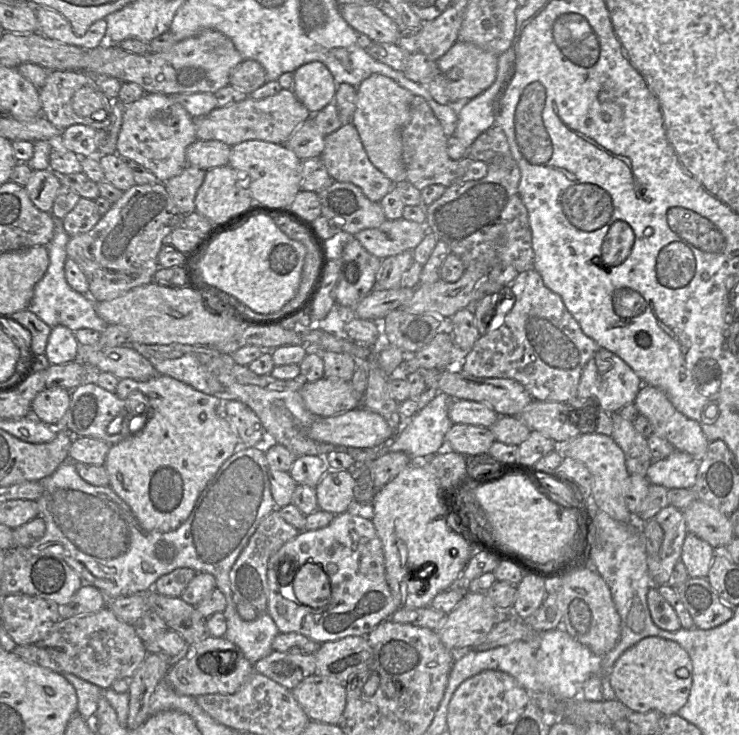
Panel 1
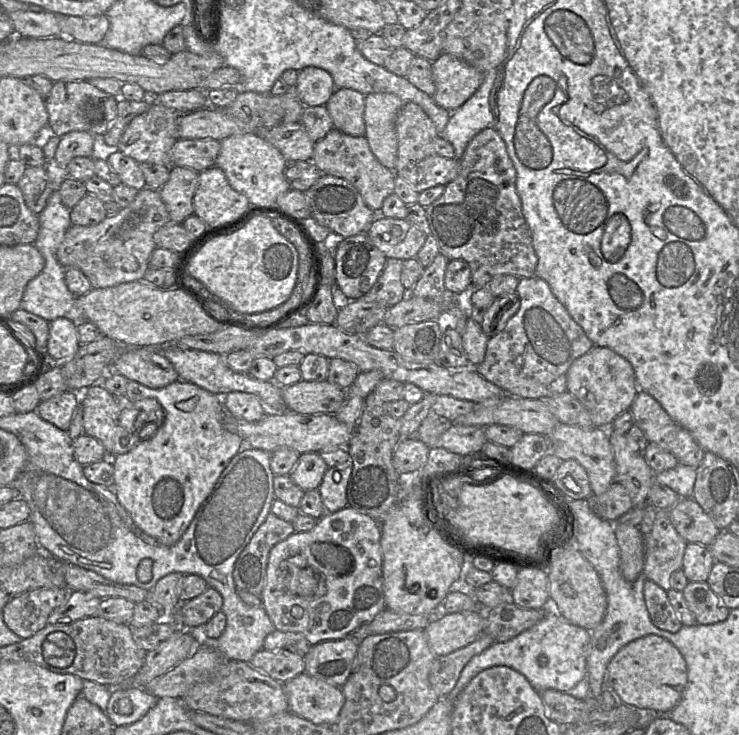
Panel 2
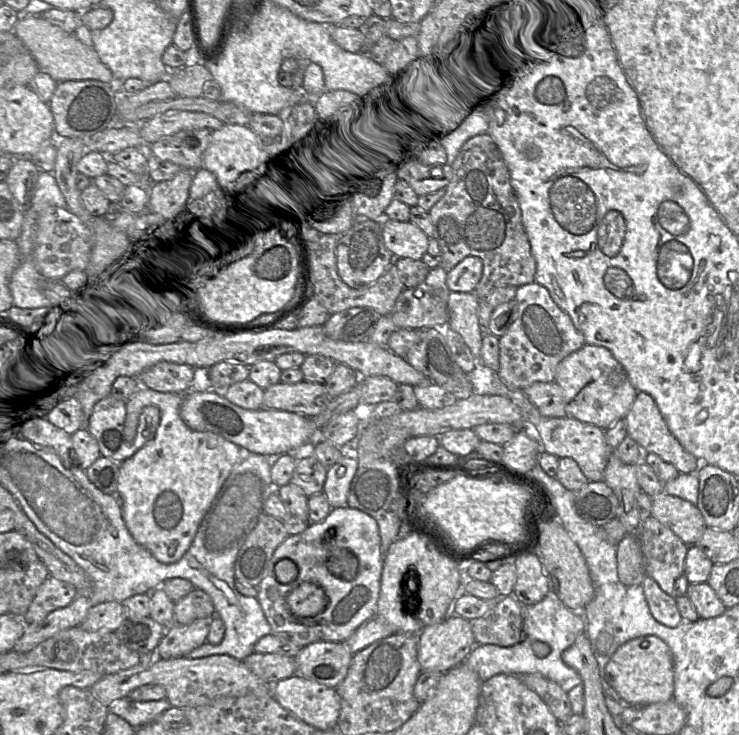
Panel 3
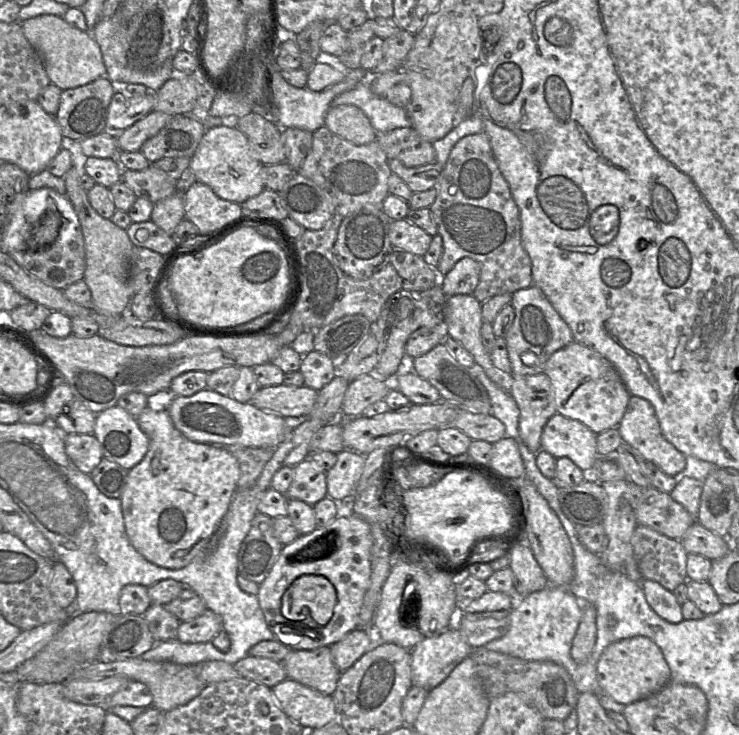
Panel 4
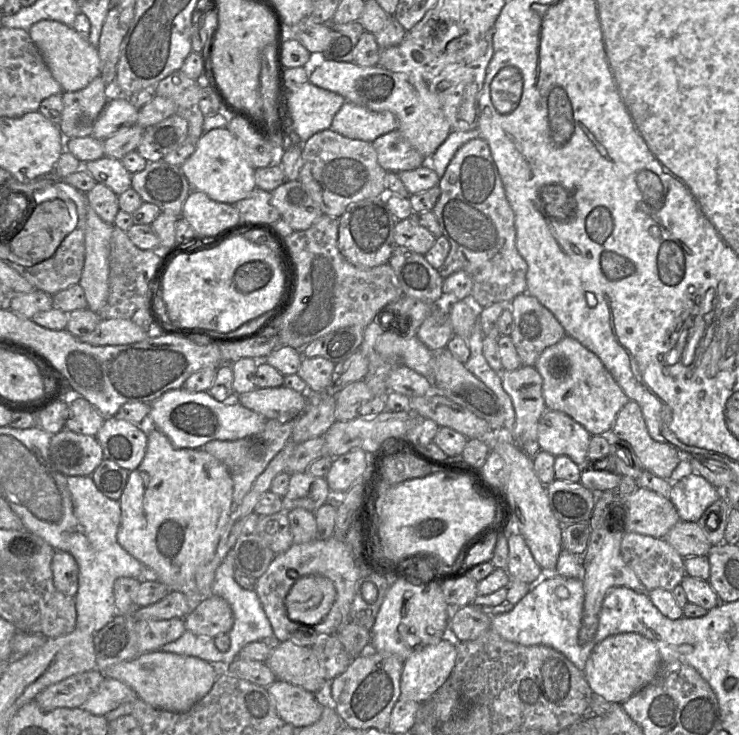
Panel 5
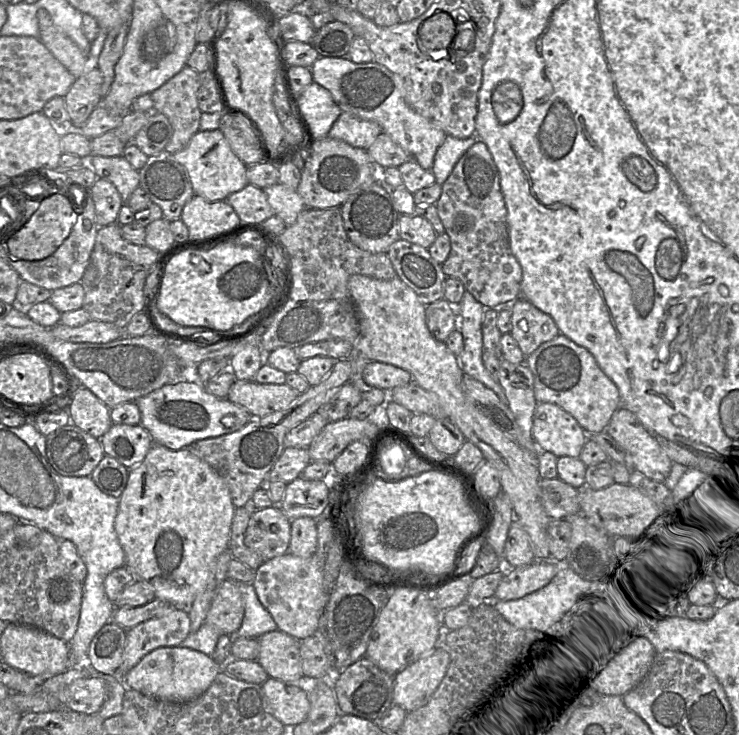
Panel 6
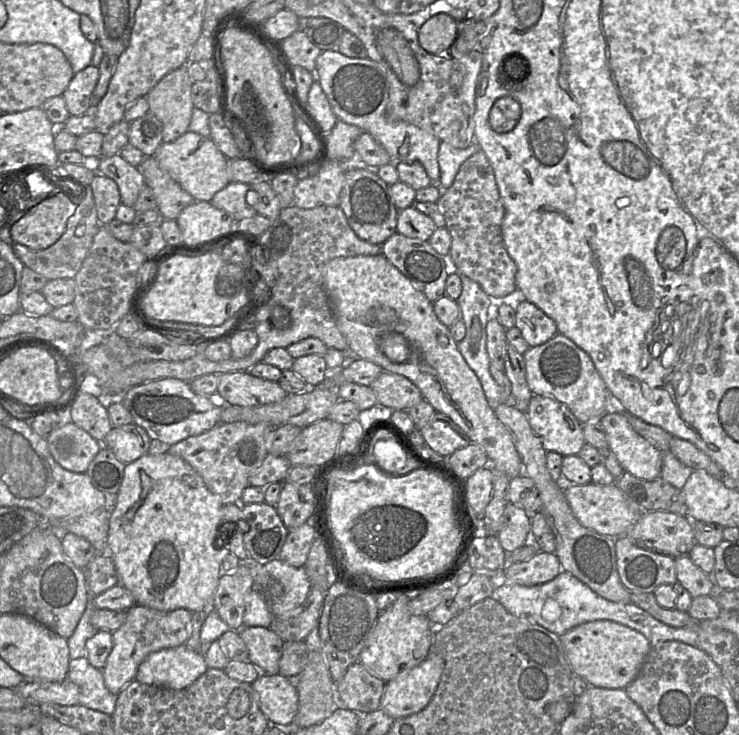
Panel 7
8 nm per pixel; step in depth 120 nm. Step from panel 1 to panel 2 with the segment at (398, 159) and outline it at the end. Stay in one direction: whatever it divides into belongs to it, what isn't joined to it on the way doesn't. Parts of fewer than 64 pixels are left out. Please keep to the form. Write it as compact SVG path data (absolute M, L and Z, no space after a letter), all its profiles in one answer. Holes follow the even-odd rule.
M372 93L365 96L365 138L378 161L395 170L398 138L396 118L404 102L392 93Z

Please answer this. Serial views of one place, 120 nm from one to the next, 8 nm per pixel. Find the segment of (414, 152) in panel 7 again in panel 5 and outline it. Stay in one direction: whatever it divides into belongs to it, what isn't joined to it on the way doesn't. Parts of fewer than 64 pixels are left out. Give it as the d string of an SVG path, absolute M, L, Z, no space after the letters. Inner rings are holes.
M325 60L310 74L308 82L371 111L391 112L397 119L397 130L427 159L452 131L436 97L429 90L417 90L403 73L395 73L379 65L361 67L354 62Z

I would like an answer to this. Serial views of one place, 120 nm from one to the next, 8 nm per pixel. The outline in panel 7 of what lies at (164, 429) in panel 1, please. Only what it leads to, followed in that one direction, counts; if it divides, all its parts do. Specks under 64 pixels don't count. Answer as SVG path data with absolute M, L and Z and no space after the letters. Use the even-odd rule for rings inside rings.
M168 452L158 455L147 453L134 462L125 465L124 477L120 489L115 496L115 506L109 520L107 554L109 554L114 561L119 583L132 593L136 604L159 611L172 611L185 608L191 612L206 611L208 614L214 610L212 601L219 583L221 564L230 553L228 546L222 545L217 539L218 534L218 536L223 536L227 542L223 522L223 508L224 504L220 497L212 493L202 477L189 463L180 457L171 455Z

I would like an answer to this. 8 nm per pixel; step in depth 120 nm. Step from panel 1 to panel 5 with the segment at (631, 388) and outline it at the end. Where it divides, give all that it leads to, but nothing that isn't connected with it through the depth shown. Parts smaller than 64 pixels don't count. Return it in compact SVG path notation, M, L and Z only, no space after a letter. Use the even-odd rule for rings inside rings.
M566 335L547 347L534 367L543 379L542 394L548 409L569 415L592 436L610 436L615 419L629 398L597 355L575 338Z

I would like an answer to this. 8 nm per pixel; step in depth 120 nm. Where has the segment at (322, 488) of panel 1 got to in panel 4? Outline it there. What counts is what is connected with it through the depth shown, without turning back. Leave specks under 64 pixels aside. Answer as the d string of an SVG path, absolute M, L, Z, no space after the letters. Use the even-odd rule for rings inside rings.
M349 449L337 454L336 464L326 473L327 496L339 504L352 498L362 474L365 456Z

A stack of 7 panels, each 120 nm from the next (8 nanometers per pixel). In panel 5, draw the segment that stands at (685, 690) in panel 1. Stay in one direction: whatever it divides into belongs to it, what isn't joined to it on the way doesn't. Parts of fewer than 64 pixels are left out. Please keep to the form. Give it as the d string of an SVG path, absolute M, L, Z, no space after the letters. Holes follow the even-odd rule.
M628 632L601 641L591 652L583 672L594 694L611 704L622 704L650 684L662 664L661 654L653 641L639 633Z

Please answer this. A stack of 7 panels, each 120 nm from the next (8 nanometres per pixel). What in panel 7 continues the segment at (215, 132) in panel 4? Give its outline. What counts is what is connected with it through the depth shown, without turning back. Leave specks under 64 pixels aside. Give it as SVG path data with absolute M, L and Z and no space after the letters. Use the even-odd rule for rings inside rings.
M187 131L173 142L162 142L153 157L161 169L166 171L196 201L211 202L214 195L230 183L228 159L217 148L211 138Z

